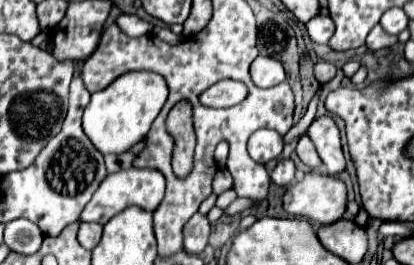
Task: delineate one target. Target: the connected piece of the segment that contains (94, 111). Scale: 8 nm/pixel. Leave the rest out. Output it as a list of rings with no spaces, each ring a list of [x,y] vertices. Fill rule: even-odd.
[[[128,72],[116,78],[108,88],[92,94],[82,118],[84,132],[102,154],[128,152],[134,144],[146,138],[152,122],[166,102],[166,96],[168,88],[162,76],[156,76],[154,72]]]

